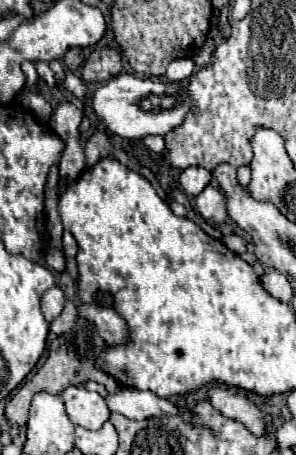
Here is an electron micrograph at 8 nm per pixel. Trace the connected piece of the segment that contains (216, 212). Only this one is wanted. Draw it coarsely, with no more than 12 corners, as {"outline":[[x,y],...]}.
{"outline":[[207,186],[195,208],[209,224],[227,218],[225,194]]}

